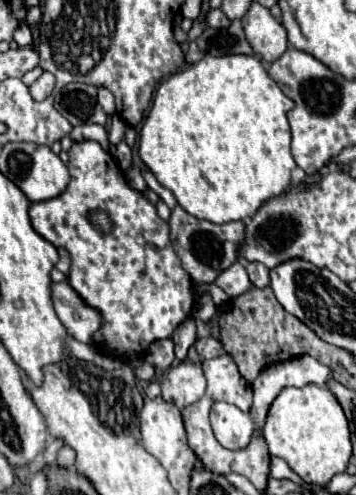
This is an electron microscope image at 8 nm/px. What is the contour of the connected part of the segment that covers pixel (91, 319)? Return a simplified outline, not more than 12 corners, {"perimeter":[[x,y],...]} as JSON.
{"perimeter":[[67,282],[51,284],[55,312],[67,332],[89,344],[101,326]]}

